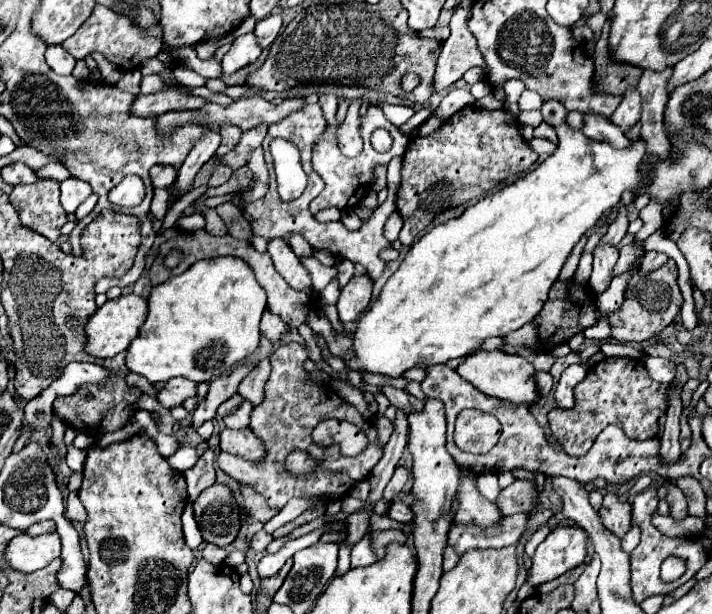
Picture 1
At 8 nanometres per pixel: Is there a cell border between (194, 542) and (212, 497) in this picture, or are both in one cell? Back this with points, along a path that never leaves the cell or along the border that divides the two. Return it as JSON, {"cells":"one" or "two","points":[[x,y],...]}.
{"cells":"two","points":[[193,502],[195,518],[198,522],[200,531],[202,532],[204,544]]}

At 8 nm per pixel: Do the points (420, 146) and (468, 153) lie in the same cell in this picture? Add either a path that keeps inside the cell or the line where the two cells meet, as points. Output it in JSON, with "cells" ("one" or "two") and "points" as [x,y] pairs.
{"cells":"one","points":[[444,156]]}

